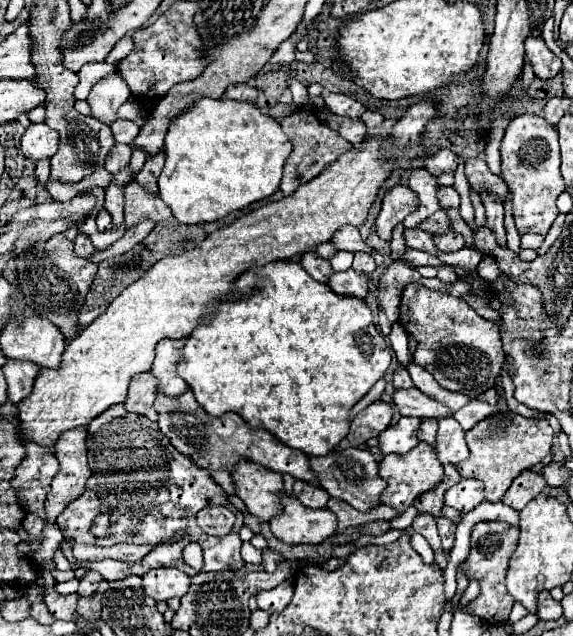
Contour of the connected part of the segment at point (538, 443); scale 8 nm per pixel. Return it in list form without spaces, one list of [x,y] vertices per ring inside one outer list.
[[[500,410],[486,420],[480,420],[466,432],[466,442],[470,448],[468,460],[458,464],[458,472],[462,478],[476,478],[484,482],[484,500],[500,502],[500,498],[510,488],[512,480],[522,472],[536,464],[540,464],[552,450],[554,430],[548,420],[524,418],[512,410]]]

